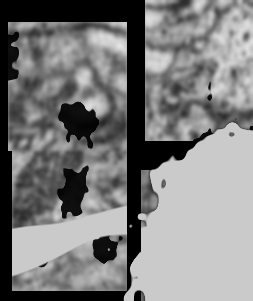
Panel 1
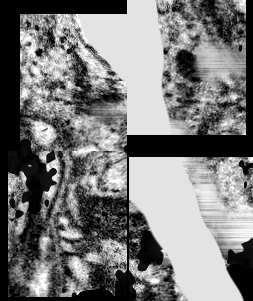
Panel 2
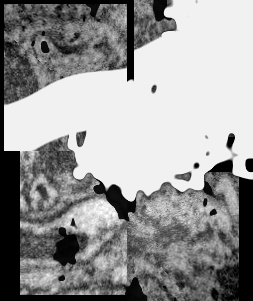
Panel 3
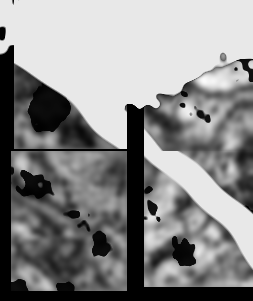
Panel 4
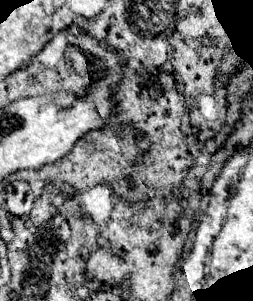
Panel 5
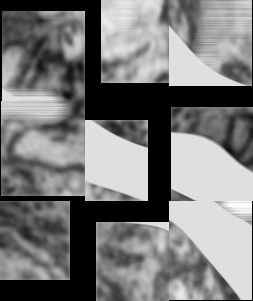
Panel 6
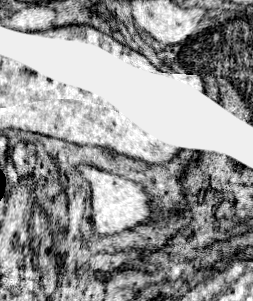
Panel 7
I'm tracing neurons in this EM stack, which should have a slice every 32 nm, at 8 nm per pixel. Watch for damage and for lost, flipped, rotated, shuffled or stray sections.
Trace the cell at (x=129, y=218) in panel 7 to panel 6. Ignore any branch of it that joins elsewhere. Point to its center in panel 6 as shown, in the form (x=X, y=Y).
(x=240, y=129)

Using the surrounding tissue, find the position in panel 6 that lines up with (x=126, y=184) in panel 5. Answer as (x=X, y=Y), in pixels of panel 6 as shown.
(x=243, y=131)

